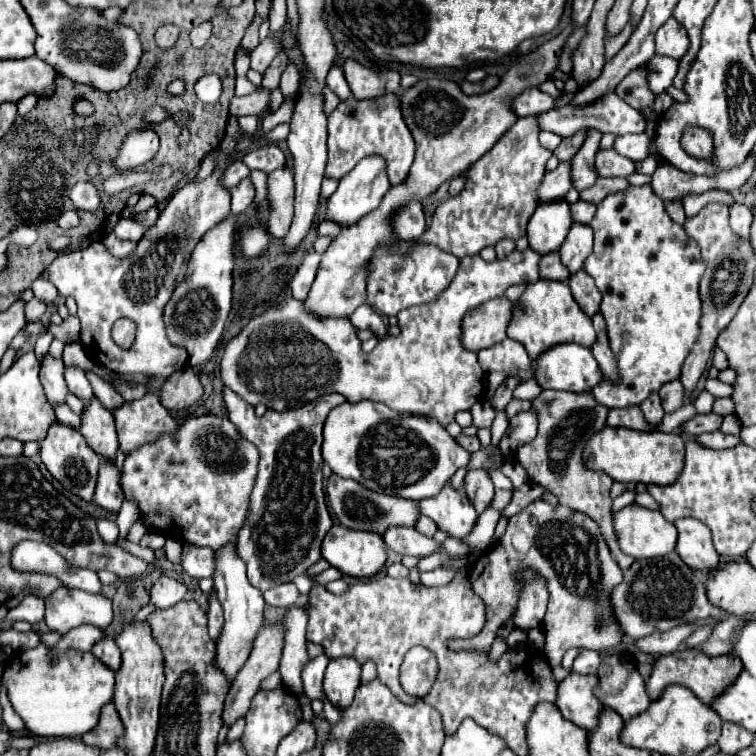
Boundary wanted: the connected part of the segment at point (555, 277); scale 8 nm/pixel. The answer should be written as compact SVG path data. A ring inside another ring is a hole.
M557 253L541 257L541 261L539 261L539 277L549 279L549 281L563 281L565 283L569 279L569 275L565 275L565 267L561 267L559 261L561 259L559 259Z

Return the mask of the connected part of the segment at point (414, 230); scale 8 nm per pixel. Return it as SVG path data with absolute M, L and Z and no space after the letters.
M409 203L405 211L397 211L397 219L393 219L393 227L403 241L417 239L425 231L425 213L419 203Z

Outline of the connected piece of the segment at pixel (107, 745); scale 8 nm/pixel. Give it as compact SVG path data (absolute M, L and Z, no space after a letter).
M111 703L109 707L105 707L105 711L101 711L101 723L97 723L97 727L89 735L83 735L83 741L87 745L93 745L105 751L105 749L111 749L119 737L123 737L123 731L125 727L119 719L115 705Z

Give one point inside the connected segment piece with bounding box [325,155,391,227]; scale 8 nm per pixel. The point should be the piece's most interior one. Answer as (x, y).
(361, 190)

